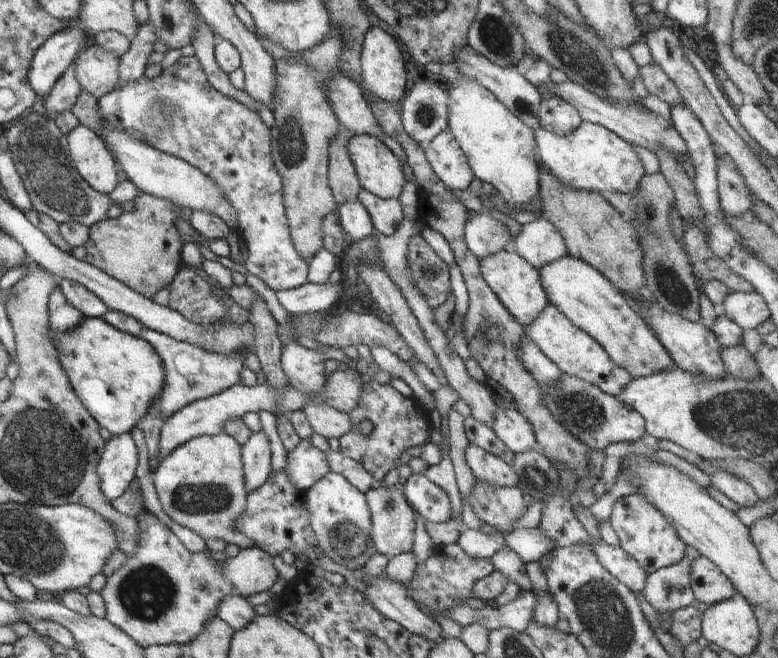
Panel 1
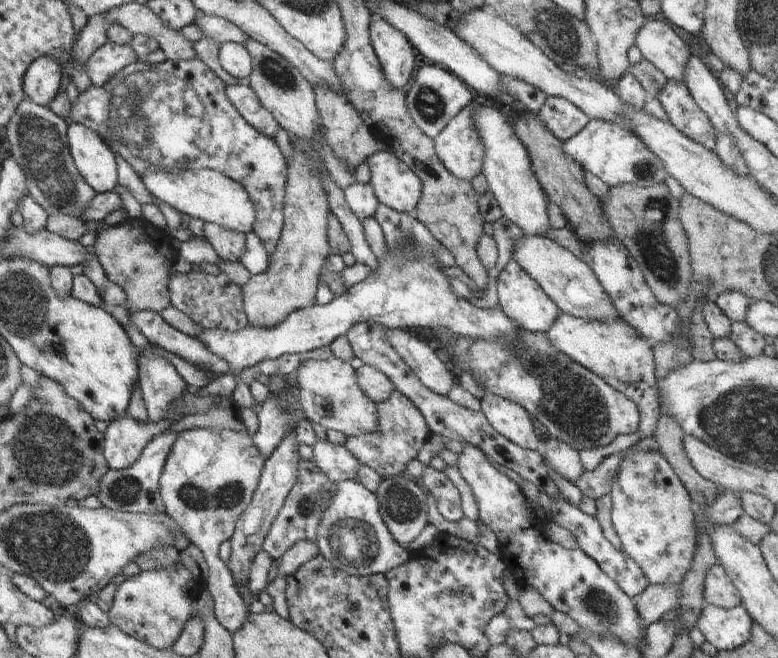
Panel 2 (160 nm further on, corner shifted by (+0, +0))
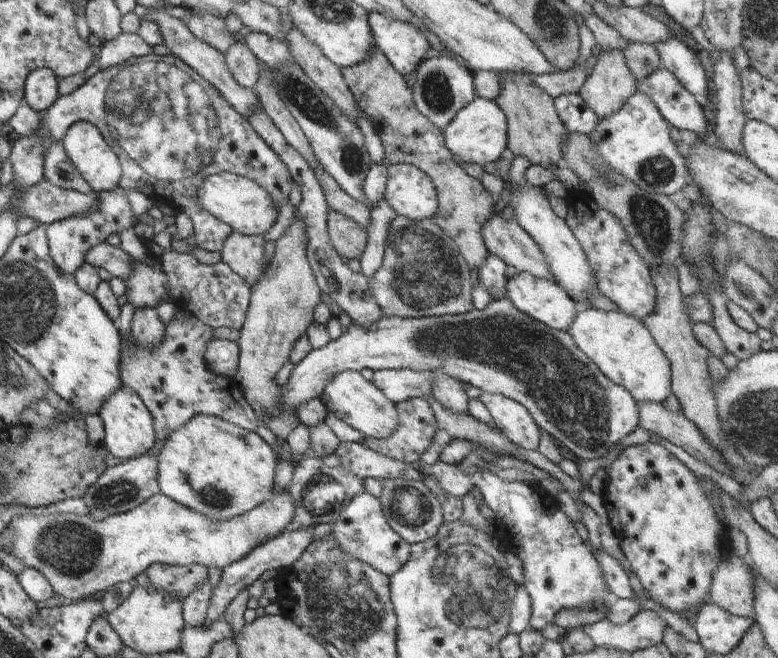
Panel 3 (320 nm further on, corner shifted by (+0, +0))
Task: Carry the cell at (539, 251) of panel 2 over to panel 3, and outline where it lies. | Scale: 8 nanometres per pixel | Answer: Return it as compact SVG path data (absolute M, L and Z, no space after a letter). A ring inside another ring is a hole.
M494 211L483 226L483 238L489 253L498 256L506 265L558 284L542 250L514 218L500 218Z

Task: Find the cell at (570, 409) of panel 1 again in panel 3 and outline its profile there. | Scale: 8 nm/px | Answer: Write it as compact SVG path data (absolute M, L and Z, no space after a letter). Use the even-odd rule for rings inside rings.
M506 297L493 300L486 310L476 310L460 315L433 316L422 318L382 317L376 326L354 326L337 340L331 340L319 350L312 350L294 366L288 383L280 386L282 398L278 398L280 414L298 417L296 410L304 402L319 398L330 376L352 370L360 372L363 368L374 370L408 369L430 372L442 370L447 376L456 378L465 387L474 386L488 394L501 395L522 404L540 430L556 438L560 445L570 450L582 460L594 460L606 456L622 438L639 427L640 416L637 402L622 386L611 382L598 366L582 354L566 332L549 328L522 314Z

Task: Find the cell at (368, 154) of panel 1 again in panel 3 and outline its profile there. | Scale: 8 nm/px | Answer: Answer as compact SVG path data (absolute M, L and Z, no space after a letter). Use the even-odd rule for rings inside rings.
M388 162L385 200L394 211L409 220L432 219L438 210L430 178L416 166Z

